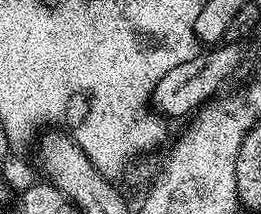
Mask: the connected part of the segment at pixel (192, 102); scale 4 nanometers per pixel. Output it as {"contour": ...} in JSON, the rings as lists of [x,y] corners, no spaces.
{"contour":[[[225,41],[211,49],[201,50],[194,57],[190,57],[190,61],[182,61],[182,65],[170,69],[170,73],[166,73],[162,81],[158,81],[150,100],[151,106],[169,120],[180,119],[183,115],[188,117],[199,111],[205,103],[221,94],[220,86],[239,69],[240,62],[244,59],[242,48],[240,43]]]}

